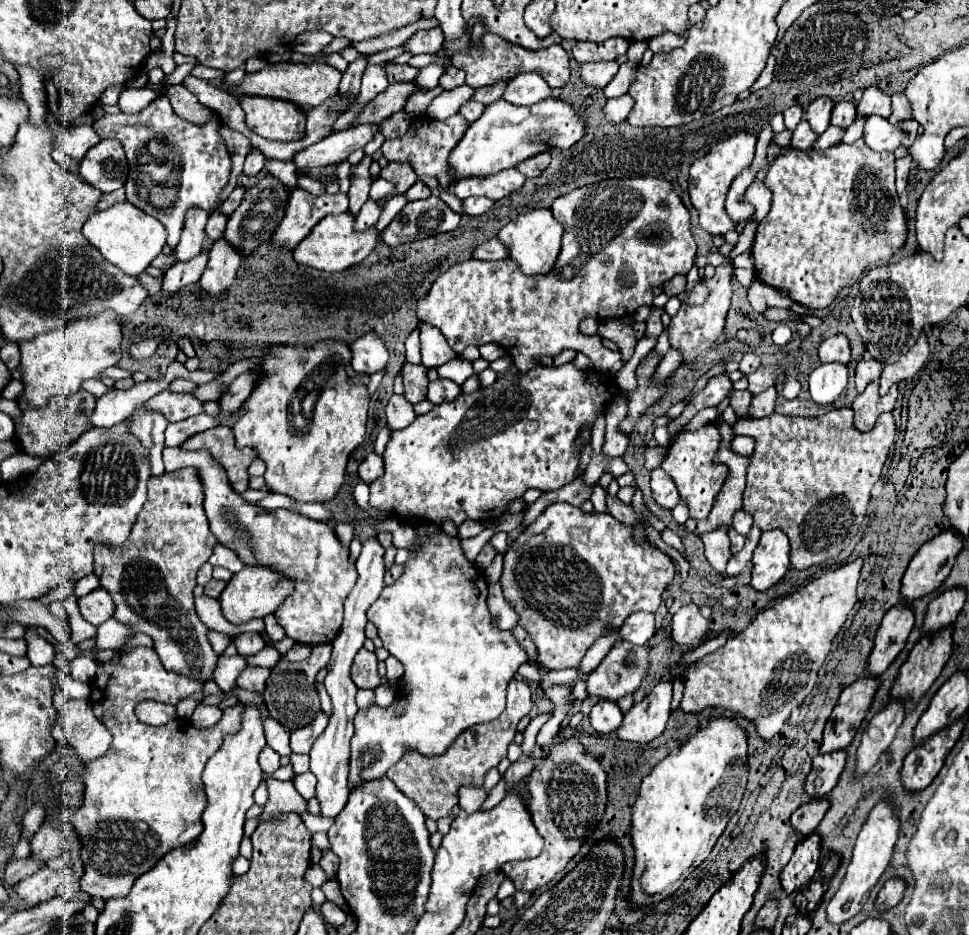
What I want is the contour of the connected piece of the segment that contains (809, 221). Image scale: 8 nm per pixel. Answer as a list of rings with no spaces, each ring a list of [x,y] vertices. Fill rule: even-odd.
[[[859,139],[853,145],[845,145],[845,143],[837,143],[825,151],[799,151],[799,149],[791,149],[783,155],[779,155],[767,177],[765,177],[765,185],[773,191],[773,199],[771,199],[771,211],[767,213],[767,217],[757,225],[757,235],[755,235],[755,243],[753,243],[753,257],[755,257],[755,275],[759,281],[763,281],[765,285],[785,291],[795,303],[807,307],[809,311],[813,309],[825,309],[833,303],[833,299],[837,297],[837,293],[843,287],[851,287],[867,267],[875,265],[875,263],[883,263],[889,261],[905,243],[907,239],[907,215],[903,213],[901,205],[899,205],[899,195],[895,191],[895,157],[893,153],[875,153],[873,149],[865,147],[865,141]]]

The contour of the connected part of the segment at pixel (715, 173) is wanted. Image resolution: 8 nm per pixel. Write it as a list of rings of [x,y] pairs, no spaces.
[[[737,133],[721,143],[717,143],[705,157],[697,159],[689,169],[689,197],[693,207],[699,211],[699,225],[711,235],[725,235],[735,227],[725,211],[725,197],[729,191],[731,181],[741,173],[745,167],[751,165],[755,157],[755,143],[757,137],[749,133]]]

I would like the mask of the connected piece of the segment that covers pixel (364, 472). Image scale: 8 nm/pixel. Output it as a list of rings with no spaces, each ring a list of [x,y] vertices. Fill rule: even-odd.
[[[369,453],[367,455],[367,459],[359,465],[359,477],[361,477],[361,481],[365,481],[367,485],[369,483],[373,483],[375,479],[379,479],[381,475],[383,475],[383,459],[379,457],[379,455],[375,455],[375,453]]]

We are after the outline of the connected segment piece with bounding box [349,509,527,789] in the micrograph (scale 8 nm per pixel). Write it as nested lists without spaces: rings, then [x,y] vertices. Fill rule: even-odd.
[[[359,509],[365,521],[371,521],[377,531],[389,531],[395,547],[411,551],[403,565],[403,575],[389,587],[383,589],[379,599],[369,607],[367,619],[377,627],[383,647],[401,661],[405,673],[401,677],[401,693],[389,707],[367,707],[359,709],[353,725],[355,735],[351,739],[351,771],[349,787],[361,785],[369,779],[379,779],[393,767],[407,751],[417,751],[425,757],[443,755],[453,741],[465,729],[497,719],[505,709],[505,689],[517,675],[519,667],[527,663],[527,653],[513,637],[511,631],[501,631],[495,617],[487,607],[487,577],[471,561],[467,561],[461,537],[447,535],[443,529],[431,535],[417,537],[417,531],[403,523],[399,517],[377,523],[363,509]]]

